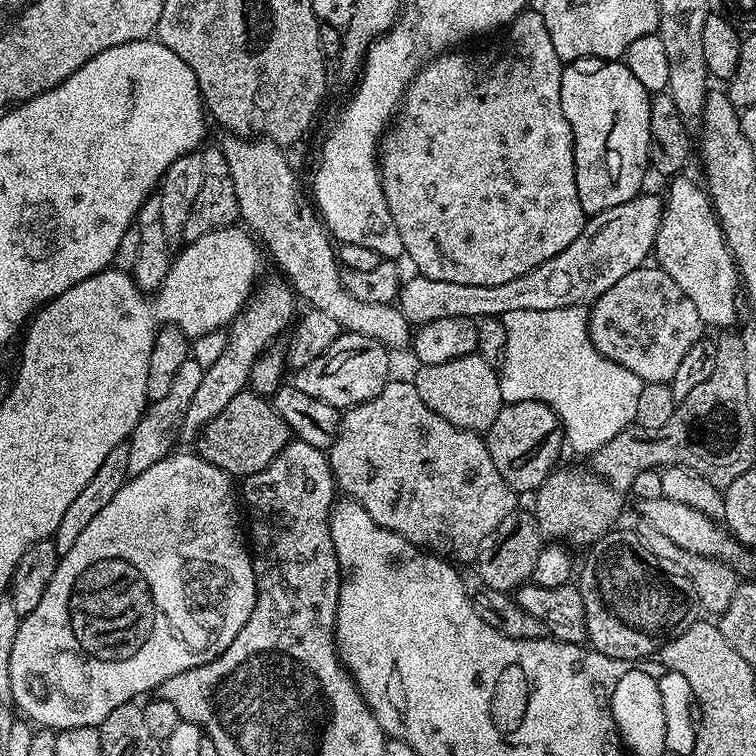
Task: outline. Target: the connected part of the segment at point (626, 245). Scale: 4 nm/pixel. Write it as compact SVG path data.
M635 196L630 202L622 202L622 206L610 206L610 210L587 217L582 234L578 234L562 254L514 278L514 282L502 282L502 286L462 286L462 282L438 282L417 275L401 285L399 310L409 325L419 326L438 318L502 318L510 310L558 310L591 305L621 278L626 278L630 270L645 267L647 260L644 259L653 255L663 217L661 197Z

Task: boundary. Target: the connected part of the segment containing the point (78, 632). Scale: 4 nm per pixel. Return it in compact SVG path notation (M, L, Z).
M179 452L169 454L162 462L154 462L150 470L142 470L142 474L131 477L122 490L118 490L118 494L106 502L98 518L94 518L94 522L90 522L90 526L78 534L78 542L74 542L74 546L70 546L70 550L59 557L56 573L54 578L50 578L50 586L46 586L46 594L42 594L42 602L34 606L29 616L21 619L14 650L10 650L10 690L14 690L17 709L33 725L48 730L97 727L104 721L106 714L110 714L110 710L133 703L140 698L136 696L151 688L152 691L159 689L166 678L174 678L174 674L182 670L190 670L218 658L222 650L226 650L226 646L238 638L238 630L246 626L256 605L256 575L252 553L242 531L242 516L236 513L238 492L232 489L233 477L198 454L192 453L191 456L188 452Z

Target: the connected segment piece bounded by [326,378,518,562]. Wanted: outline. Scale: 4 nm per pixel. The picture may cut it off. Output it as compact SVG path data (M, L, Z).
M389 379L382 394L378 394L370 402L362 402L358 406L347 409L340 417L338 438L332 443L331 448L327 449L326 455L328 464L332 467L332 478L336 481L339 491L345 497L358 501L366 510L366 514L370 514L370 518L374 518L374 522L378 522L378 526L406 538L418 548L423 548L429 553L447 558L452 562L457 562L456 560L475 561L476 553L489 543L488 535L516 508L517 493L513 492L512 487L504 481L502 474L498 474L498 466L494 466L494 458L490 458L490 450L482 439L481 433L455 428L453 424L446 422L446 418L434 414L434 410L430 410L430 406L426 406L426 402L422 402L422 398L418 398L418 390L411 379Z

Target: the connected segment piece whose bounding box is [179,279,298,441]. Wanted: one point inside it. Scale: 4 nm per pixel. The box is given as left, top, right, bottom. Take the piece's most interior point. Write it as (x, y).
(269, 309)

